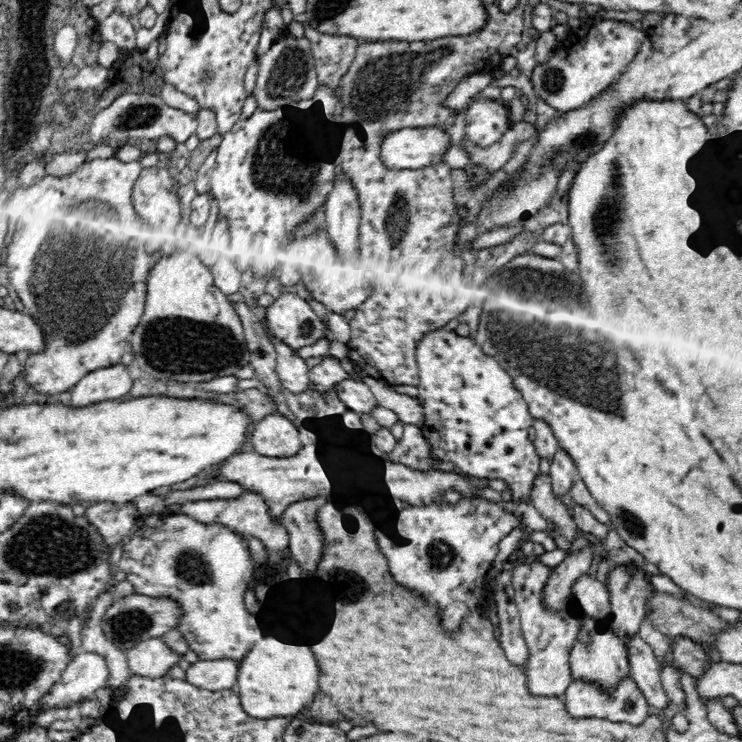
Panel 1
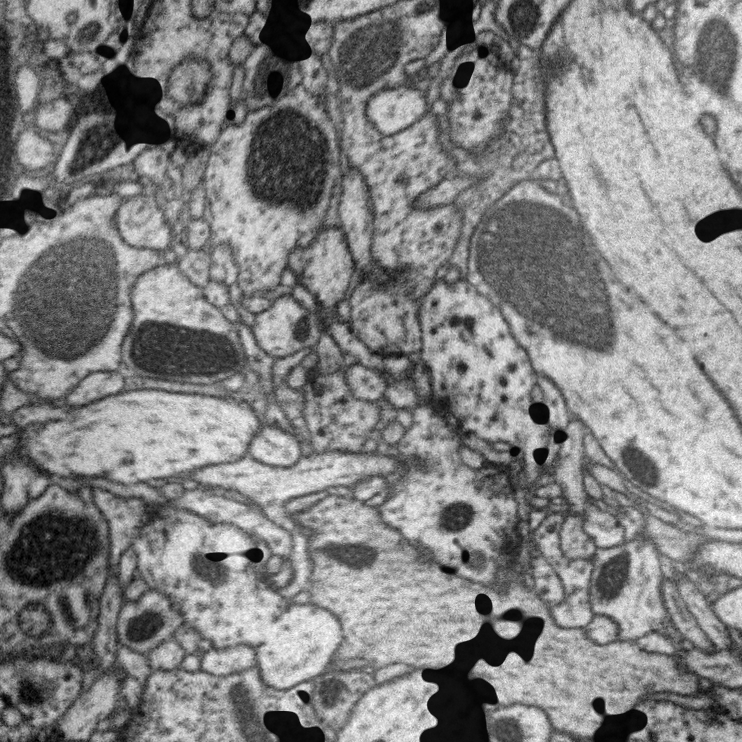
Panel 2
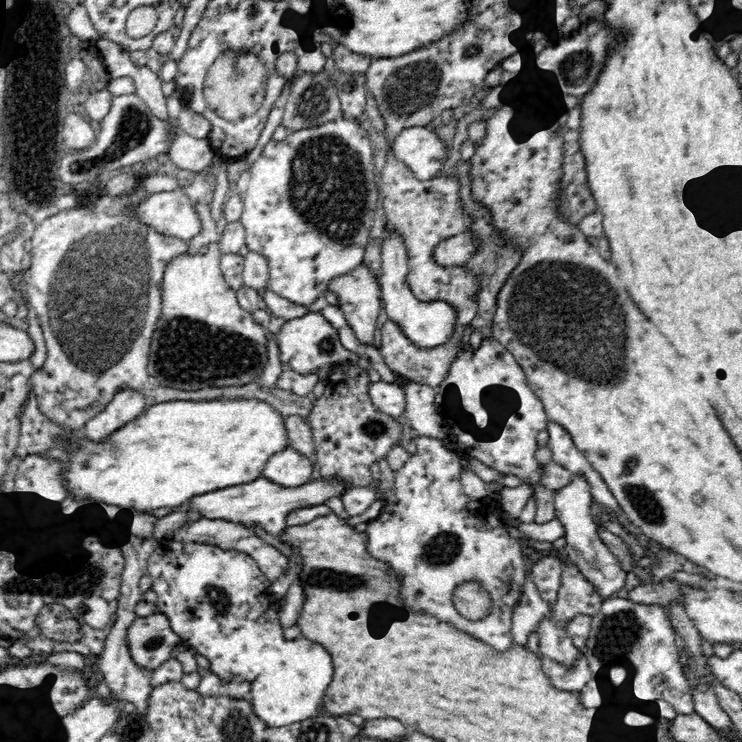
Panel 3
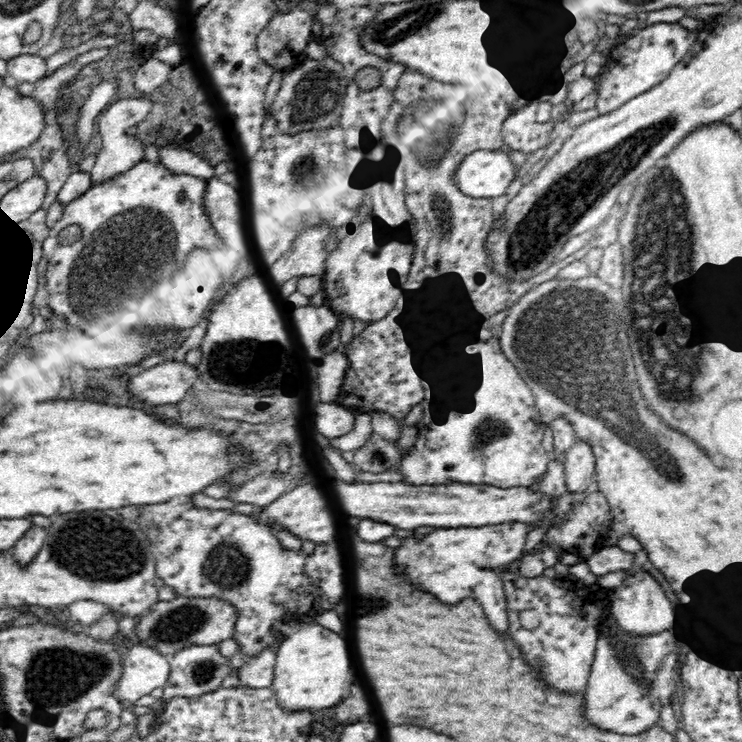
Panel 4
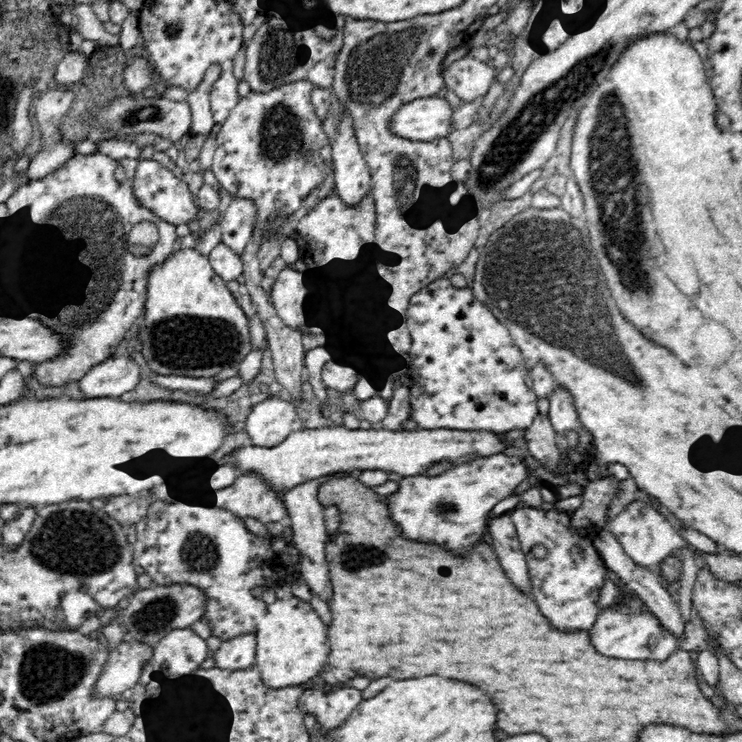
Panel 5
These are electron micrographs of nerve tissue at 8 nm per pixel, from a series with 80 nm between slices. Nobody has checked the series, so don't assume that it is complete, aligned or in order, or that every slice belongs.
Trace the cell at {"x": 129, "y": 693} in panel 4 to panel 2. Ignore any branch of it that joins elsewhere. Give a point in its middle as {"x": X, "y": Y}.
{"x": 76, "y": 726}

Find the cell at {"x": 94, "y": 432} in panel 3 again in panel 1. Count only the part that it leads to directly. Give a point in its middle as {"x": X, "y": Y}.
{"x": 105, "y": 384}

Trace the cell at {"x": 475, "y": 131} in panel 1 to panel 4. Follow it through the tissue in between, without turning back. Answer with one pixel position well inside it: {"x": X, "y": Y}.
{"x": 521, "y": 134}

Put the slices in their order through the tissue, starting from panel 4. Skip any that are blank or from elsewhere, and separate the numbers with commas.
4, 5, 1, 2, 3

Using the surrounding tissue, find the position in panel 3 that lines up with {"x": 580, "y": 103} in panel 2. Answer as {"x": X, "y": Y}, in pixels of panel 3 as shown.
{"x": 637, "y": 151}

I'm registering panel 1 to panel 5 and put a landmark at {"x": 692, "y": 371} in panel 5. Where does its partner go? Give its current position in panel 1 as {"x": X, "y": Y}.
{"x": 693, "y": 423}

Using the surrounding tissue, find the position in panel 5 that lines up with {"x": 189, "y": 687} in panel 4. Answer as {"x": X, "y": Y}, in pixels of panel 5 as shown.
{"x": 184, "y": 667}

